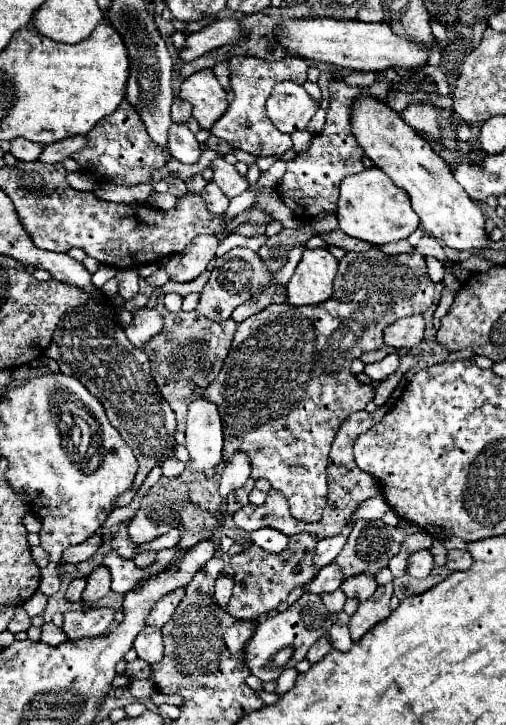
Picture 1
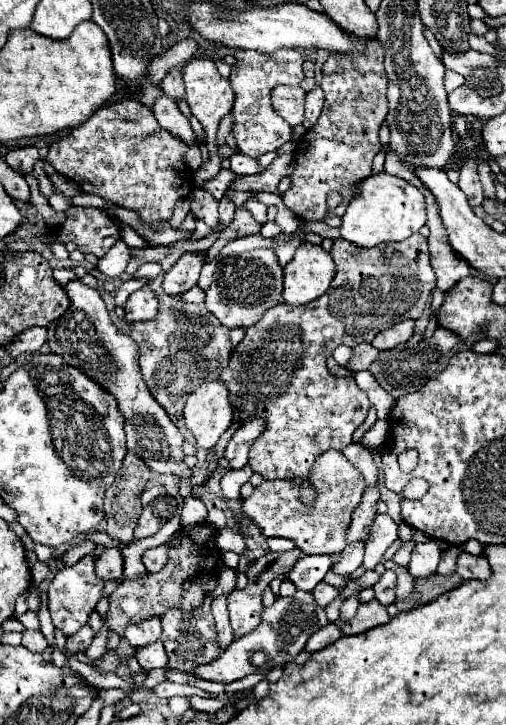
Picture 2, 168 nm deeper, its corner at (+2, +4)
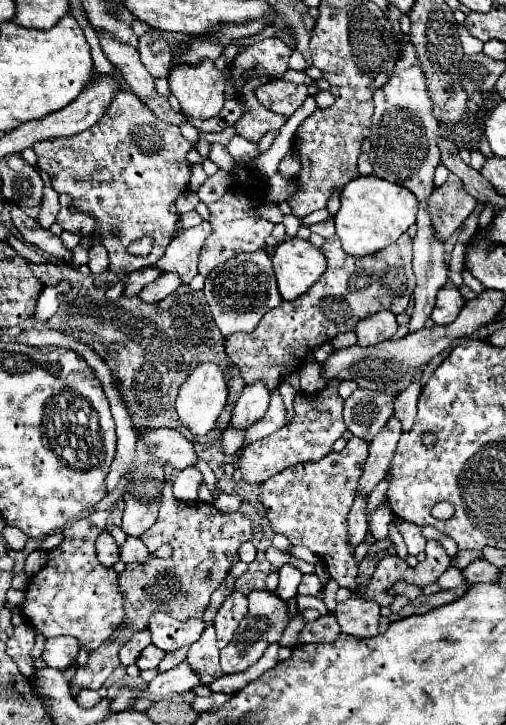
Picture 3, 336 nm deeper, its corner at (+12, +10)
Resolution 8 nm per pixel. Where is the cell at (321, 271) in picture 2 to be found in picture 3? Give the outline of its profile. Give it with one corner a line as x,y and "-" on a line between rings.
302,238
284,240
272,254
278,290
284,300
298,298
326,270
326,258
320,248

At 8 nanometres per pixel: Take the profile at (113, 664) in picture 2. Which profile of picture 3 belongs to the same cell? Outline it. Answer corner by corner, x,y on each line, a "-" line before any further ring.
168,482
164,486
156,524
140,538
146,546
150,546
150,550
158,550
160,546
168,544
172,548
172,556
154,558
146,564
126,564
126,570
118,574
120,592
124,596
124,610
128,610
128,624
116,628
118,636
108,638
106,644
100,644
100,648
92,650
88,664
76,670
70,682
72,696
76,696
76,692
82,688
98,690
104,684
114,668
120,666
120,644
128,640
134,632
148,626
148,616
152,614
152,610
164,610
164,606
172,606
172,616
178,620
202,616
204,608
210,604
210,594
220,586
232,564
238,560
238,546
252,538
252,522
240,512
222,514
212,504
176,500
172,494
172,484

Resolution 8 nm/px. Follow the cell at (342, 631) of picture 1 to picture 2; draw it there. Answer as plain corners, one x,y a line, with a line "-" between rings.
358,594
348,596
348,598
344,600
344,604
342,604
340,620
336,620
336,626
340,626
340,628
342,628
342,624
344,624
346,620
350,620
350,618
356,614
356,608
358,608
358,606
360,606
360,598
358,598

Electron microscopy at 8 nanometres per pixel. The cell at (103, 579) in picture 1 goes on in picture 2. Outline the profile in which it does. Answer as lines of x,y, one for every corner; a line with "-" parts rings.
106,548
96,560
96,574
106,580
118,580
124,572
122,552
118,548

